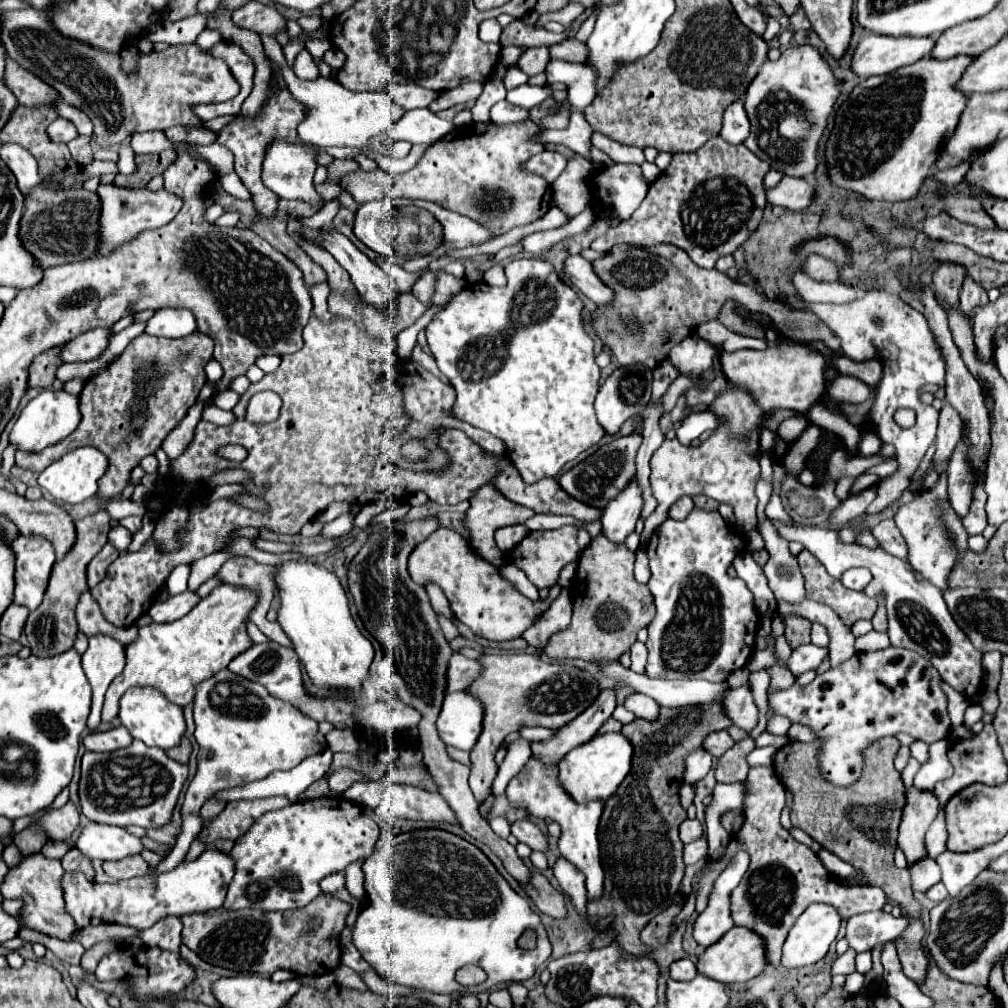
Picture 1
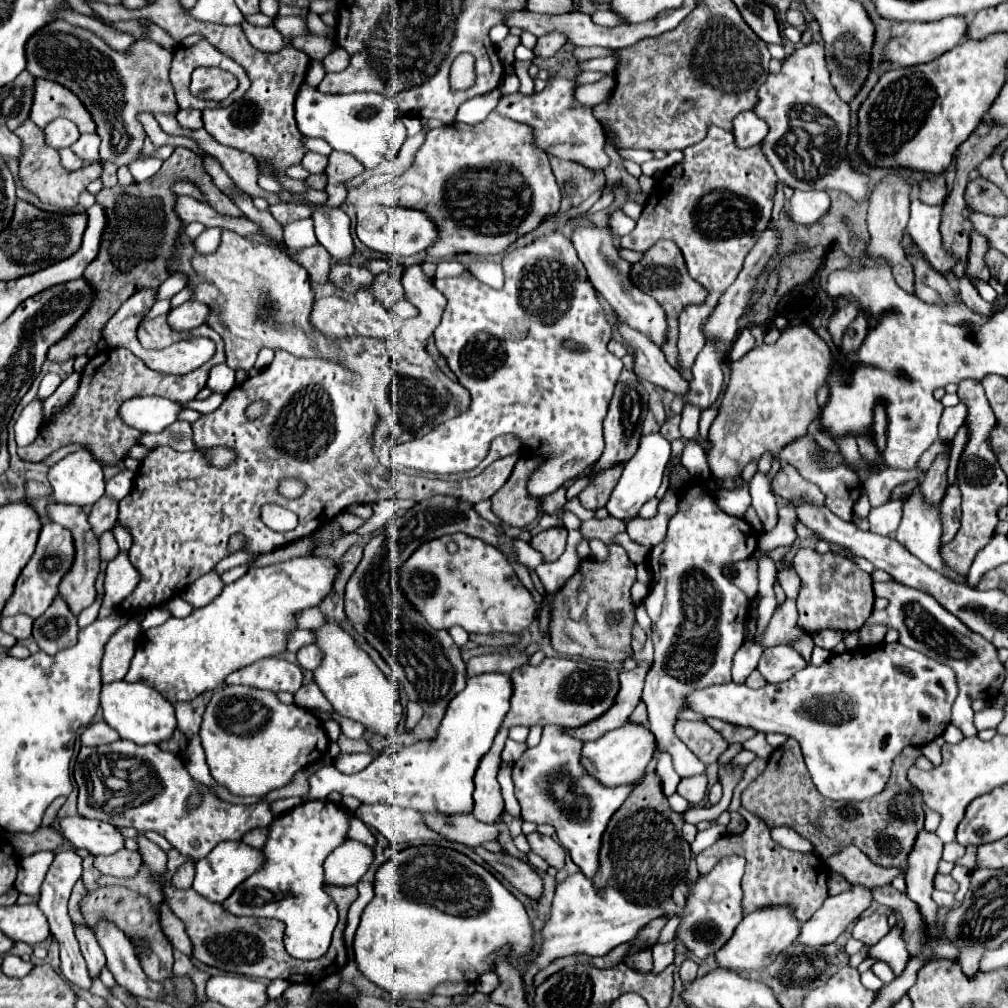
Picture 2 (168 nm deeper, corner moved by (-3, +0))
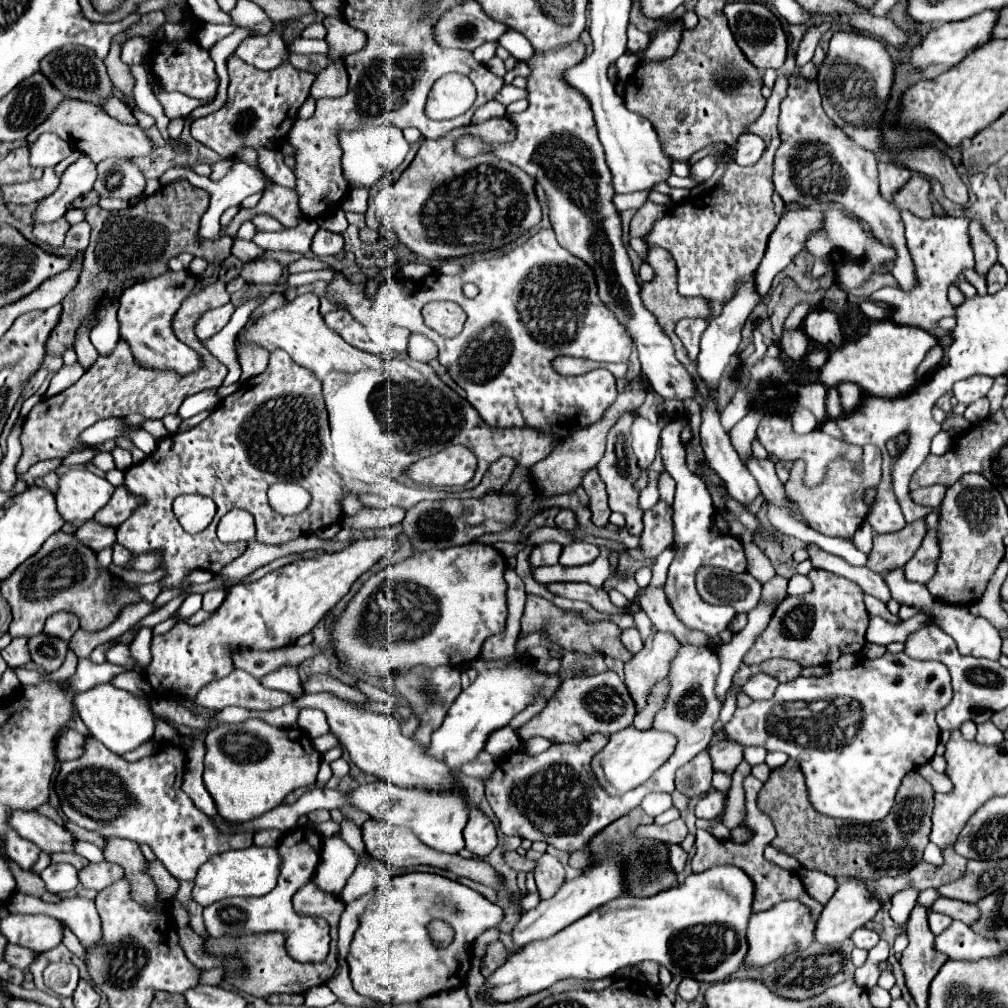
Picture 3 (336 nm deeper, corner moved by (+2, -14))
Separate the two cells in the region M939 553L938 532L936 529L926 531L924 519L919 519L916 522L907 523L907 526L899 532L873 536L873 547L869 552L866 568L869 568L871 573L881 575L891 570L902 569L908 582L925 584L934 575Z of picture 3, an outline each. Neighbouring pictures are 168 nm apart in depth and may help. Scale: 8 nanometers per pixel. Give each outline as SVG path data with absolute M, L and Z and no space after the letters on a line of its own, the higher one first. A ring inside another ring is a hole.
M924 519L907 523L899 532L873 536L873 547L868 555L866 568L871 573L885 575L895 569L903 569L914 556L925 537Z
M936 529L926 531L925 537L919 548L914 552L911 560L902 569L908 582L925 584L931 580L936 569L936 561L939 559L938 532Z

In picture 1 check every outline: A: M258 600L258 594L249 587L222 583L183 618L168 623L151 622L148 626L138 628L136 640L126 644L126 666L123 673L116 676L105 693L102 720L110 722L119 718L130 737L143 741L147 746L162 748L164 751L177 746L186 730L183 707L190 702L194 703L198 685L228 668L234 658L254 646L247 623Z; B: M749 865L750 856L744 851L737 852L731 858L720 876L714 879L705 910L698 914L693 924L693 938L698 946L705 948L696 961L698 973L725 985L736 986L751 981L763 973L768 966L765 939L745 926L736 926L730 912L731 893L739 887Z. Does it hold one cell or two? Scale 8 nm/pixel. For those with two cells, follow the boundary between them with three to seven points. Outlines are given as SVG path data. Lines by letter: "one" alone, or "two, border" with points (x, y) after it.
A: two, border (182, 707), (167, 698), (156, 687), (137, 685), (127, 689), (118, 699), (116, 717)
B: two, border (735, 925), (720, 937), (705, 948)

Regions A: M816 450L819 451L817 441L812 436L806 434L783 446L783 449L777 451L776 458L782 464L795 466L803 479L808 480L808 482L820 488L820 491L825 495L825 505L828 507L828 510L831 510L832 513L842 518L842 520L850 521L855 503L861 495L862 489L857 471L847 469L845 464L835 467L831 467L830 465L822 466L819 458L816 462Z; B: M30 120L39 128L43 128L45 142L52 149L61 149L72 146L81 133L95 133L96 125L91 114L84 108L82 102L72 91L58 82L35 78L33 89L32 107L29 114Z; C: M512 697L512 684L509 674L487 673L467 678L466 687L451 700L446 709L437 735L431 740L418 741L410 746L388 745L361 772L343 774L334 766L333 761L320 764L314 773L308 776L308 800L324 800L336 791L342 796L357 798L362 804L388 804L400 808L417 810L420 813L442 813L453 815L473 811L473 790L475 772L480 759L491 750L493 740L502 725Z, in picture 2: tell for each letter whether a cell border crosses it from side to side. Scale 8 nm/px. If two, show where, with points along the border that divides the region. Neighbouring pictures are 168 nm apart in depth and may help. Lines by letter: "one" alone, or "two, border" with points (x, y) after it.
A: one
B: two, border (43, 129), (52, 119), (64, 117), (69, 119), (78, 128), (80, 133)
C: one

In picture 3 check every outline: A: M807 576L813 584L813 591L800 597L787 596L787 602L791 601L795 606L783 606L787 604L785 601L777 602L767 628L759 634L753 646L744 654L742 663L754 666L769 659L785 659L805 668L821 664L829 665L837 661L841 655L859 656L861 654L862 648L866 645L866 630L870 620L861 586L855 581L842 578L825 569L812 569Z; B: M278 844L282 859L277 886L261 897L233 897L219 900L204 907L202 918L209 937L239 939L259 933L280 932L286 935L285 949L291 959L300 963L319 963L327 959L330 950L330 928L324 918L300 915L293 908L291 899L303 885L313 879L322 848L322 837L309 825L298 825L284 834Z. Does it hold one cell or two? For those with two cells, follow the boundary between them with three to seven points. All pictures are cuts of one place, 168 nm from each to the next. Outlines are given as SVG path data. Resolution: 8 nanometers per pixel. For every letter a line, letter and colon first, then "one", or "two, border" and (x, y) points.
A: one
B: one

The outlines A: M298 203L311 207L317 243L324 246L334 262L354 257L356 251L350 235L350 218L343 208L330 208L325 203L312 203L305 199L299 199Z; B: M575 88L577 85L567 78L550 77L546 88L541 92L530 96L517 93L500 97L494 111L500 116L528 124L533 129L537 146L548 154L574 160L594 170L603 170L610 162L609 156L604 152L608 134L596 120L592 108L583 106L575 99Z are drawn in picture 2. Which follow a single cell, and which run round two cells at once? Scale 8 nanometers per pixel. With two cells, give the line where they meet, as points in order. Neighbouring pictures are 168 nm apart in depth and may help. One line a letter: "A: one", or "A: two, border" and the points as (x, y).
A: one
B: one

